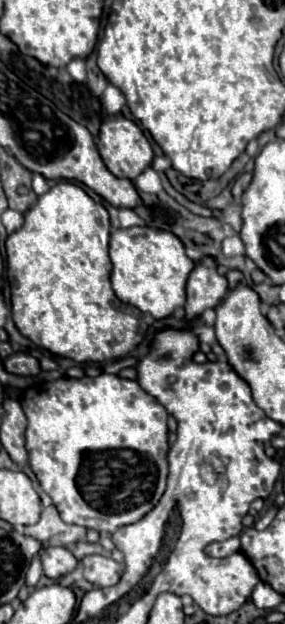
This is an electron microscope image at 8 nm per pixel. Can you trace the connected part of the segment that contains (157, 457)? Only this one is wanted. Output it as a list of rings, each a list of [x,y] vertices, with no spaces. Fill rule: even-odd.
[[[116,374],[80,380],[60,378],[26,388],[20,404],[28,418],[26,450],[30,468],[64,522],[112,534],[124,524],[138,522],[158,504],[168,476],[168,412],[136,380],[124,380]]]

